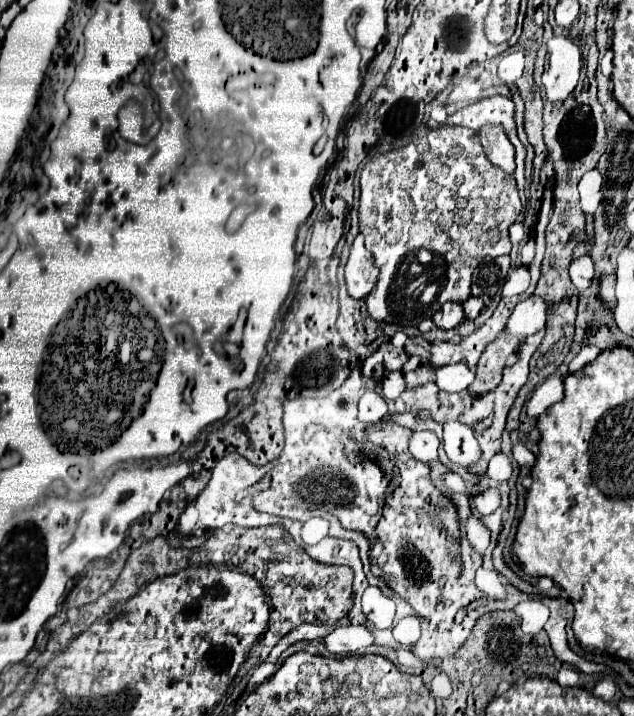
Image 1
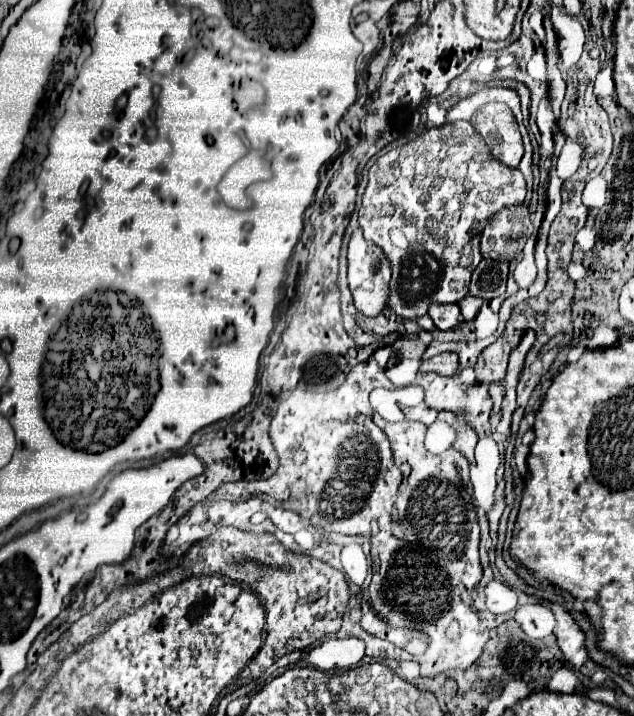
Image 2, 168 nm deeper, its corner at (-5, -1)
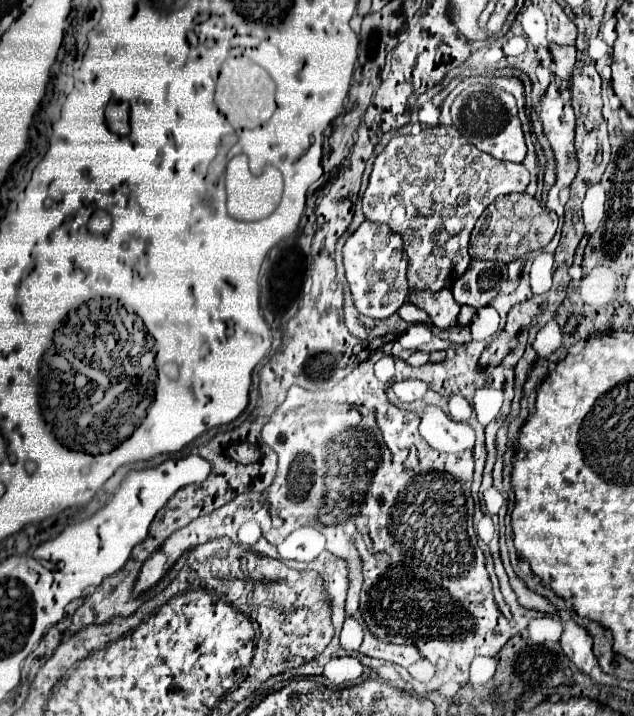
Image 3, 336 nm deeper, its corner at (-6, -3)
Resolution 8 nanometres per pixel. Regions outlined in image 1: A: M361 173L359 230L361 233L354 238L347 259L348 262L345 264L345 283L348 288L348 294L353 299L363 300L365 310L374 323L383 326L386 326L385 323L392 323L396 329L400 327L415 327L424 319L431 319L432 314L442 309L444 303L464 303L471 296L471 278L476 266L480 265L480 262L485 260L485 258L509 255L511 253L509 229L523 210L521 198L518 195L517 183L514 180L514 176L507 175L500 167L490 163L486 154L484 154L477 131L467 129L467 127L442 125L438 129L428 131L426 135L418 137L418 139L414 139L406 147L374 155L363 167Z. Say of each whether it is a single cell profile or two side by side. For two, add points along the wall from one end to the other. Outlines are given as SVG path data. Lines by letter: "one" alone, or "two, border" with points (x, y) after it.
A: two, border (361, 232), (364, 245), (373, 256), (373, 264), (377, 270), (375, 283), (362, 299)

